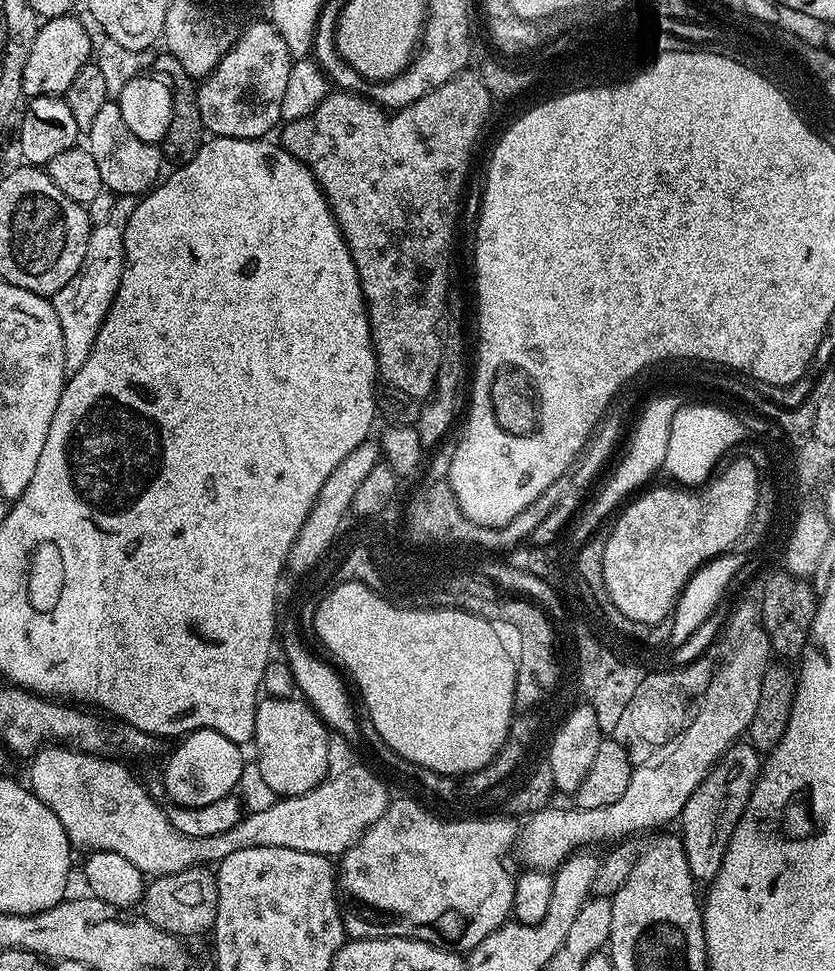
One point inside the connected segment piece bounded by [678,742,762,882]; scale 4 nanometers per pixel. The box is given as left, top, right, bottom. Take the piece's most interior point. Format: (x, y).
(707, 823)

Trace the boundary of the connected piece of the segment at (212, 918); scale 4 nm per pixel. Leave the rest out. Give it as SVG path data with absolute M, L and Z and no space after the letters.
M197 866L169 876L157 876L145 887L144 898L140 901L138 908L139 911L144 911L141 912L143 919L158 926L158 930L169 932L171 936L185 938L184 936L200 936L203 932L211 933L216 927L218 914L218 886L215 871L208 866Z

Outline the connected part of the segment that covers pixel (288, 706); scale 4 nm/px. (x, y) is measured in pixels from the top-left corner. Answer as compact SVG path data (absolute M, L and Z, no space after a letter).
M273 696L261 699L256 705L256 717L254 718L254 755L255 764L261 768L262 777L266 783L276 792L277 797L301 796L310 790L314 790L329 775L328 769L328 735L326 727L320 715L312 709L303 699L279 700Z

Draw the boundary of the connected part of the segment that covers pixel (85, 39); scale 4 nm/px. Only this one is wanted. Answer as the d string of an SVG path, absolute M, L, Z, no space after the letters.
M76 14L55 16L53 20L44 20L36 29L34 46L30 46L30 54L22 70L21 93L28 98L60 96L68 89L70 82L74 82L78 70L82 70L82 66L89 63L93 52L92 36Z

